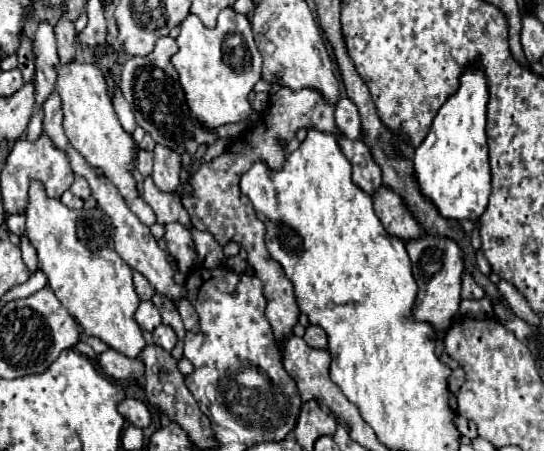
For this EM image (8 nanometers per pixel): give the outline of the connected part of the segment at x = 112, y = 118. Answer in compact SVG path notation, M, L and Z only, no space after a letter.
M71 63L71 65L59 65L57 67L57 91L61 95L63 101L63 127L65 127L65 135L69 139L69 143L73 145L75 151L79 151L83 155L83 159L87 163L91 163L91 167L99 169L115 187L117 191L123 195L127 207L145 223L145 225L153 225L155 223L155 213L153 209L143 201L141 193L137 191L137 181L133 177L135 165L135 141L133 135L129 135L113 109L113 101L107 93L107 79L103 75L103 71L99 69L99 65L89 65L89 63Z

